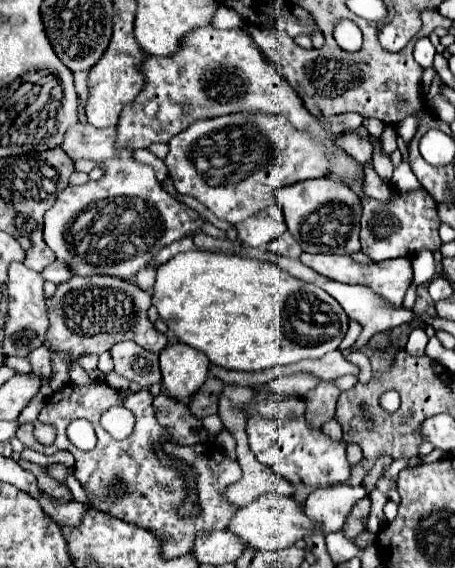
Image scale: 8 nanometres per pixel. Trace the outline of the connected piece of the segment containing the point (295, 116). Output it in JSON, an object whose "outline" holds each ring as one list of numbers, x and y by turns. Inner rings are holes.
{"outline":[[201,27,191,31,181,41,181,49,173,57,149,55,141,73,145,75,143,93,123,109,117,125,117,145,141,149,151,143,169,143,171,137,185,131,197,119,209,119,229,115,237,111,263,111,273,115,285,115,297,129,309,129,319,137,331,153,331,175,335,179,361,177,365,165,351,159,347,153,335,149,323,127,303,107,297,93,291,89,277,67,259,51,253,39,243,29,217,29]]}

